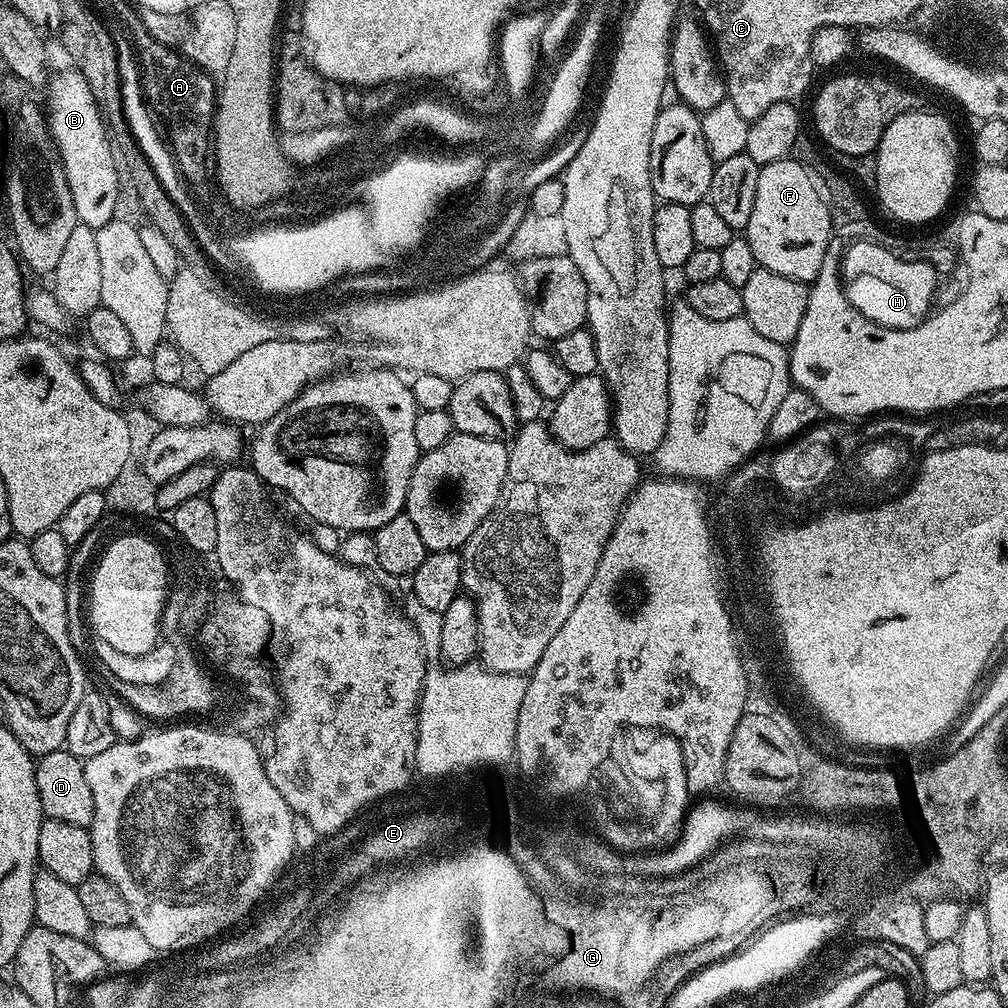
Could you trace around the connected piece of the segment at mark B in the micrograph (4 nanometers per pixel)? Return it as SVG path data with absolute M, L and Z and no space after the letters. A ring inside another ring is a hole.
M79 70L65 75L53 75L46 85L46 123L52 141L62 158L66 182L74 198L77 221L91 228L106 226L117 215L116 203L121 203L119 172L110 154L109 129L105 117L96 103L87 79Z

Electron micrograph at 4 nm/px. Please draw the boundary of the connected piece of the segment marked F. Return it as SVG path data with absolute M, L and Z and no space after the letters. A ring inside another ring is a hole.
M789 158L760 166L758 190L754 193L754 211L750 214L746 239L750 242L750 250L754 250L754 258L759 267L811 285L816 279L818 270L822 270L822 258L826 258L826 246L834 239L834 225L829 205L813 173L811 176L796 160L799 159Z

